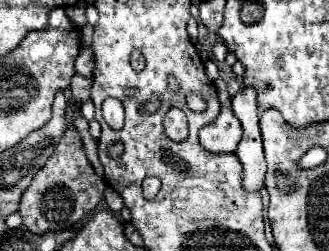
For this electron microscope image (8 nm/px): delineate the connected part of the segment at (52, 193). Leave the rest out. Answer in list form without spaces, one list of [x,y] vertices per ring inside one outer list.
[[[70,97],[68,107],[66,107],[66,117],[70,119],[68,129],[64,131],[60,143],[56,145],[52,157],[48,163],[34,175],[30,187],[24,191],[22,201],[20,201],[20,215],[24,221],[24,227],[30,229],[32,233],[46,233],[46,231],[60,231],[60,229],[70,229],[76,223],[80,223],[90,211],[96,209],[96,205],[102,199],[106,181],[100,179],[94,173],[94,167],[90,165],[82,137],[78,129],[74,127],[74,115],[78,113],[76,101]]]

